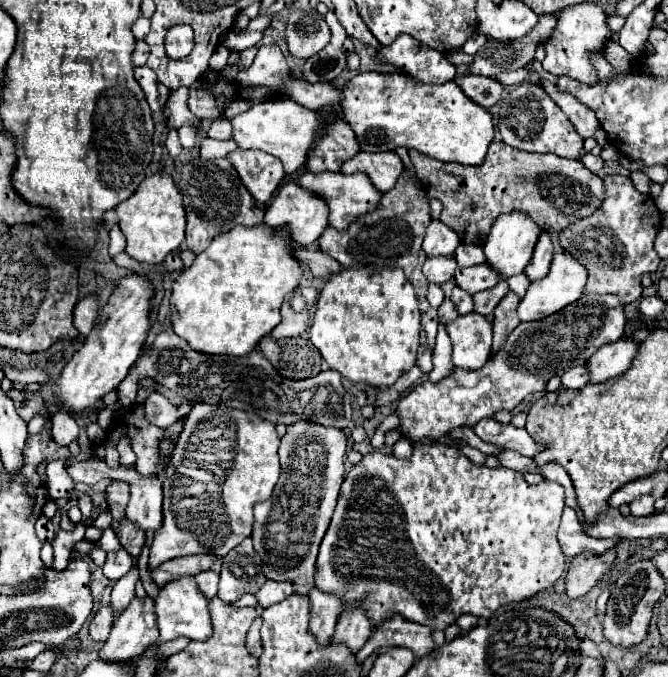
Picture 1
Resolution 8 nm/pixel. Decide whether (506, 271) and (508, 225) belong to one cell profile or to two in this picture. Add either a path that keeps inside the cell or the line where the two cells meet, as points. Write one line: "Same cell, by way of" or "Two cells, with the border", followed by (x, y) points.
Same cell, by way of (507, 263)

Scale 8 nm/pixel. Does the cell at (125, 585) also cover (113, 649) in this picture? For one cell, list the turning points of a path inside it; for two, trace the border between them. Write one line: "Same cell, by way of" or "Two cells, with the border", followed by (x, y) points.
Two cells, with the border (113, 621), (118, 620), (118, 618), (121, 616), (121, 613), (130, 605), (130, 602), (135, 597)

